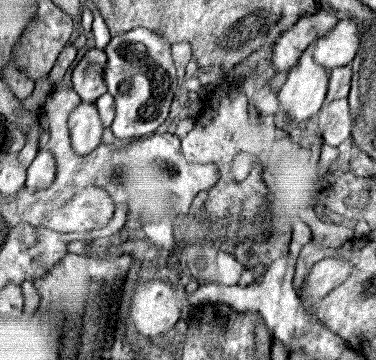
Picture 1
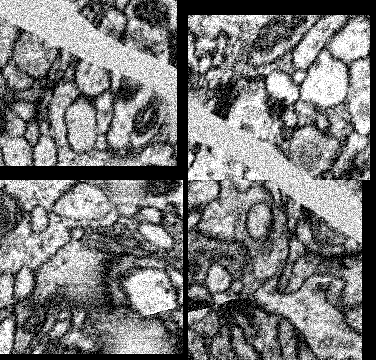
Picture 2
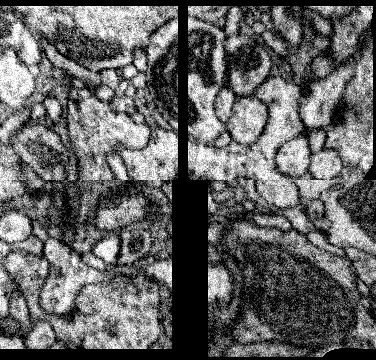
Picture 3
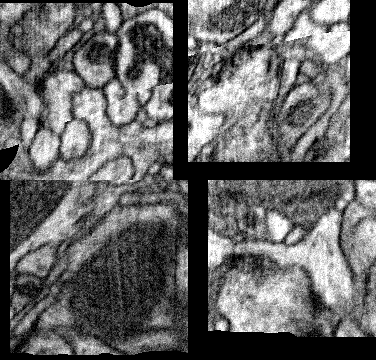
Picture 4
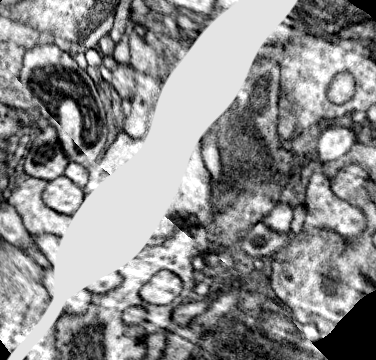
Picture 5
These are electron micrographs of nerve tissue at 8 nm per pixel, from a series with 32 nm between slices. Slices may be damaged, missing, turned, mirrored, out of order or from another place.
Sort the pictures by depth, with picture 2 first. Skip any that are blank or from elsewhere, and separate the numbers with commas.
2, 1, 4, 3, 5

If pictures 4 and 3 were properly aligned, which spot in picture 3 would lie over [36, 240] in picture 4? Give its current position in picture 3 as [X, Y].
[366, 245]

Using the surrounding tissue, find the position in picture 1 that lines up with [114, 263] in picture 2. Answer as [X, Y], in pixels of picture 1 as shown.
[118, 276]

